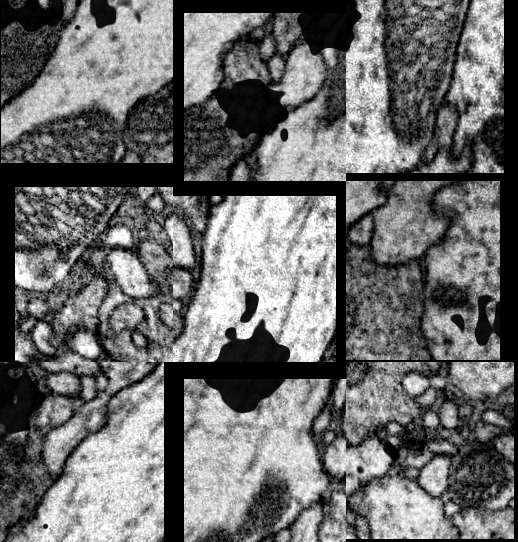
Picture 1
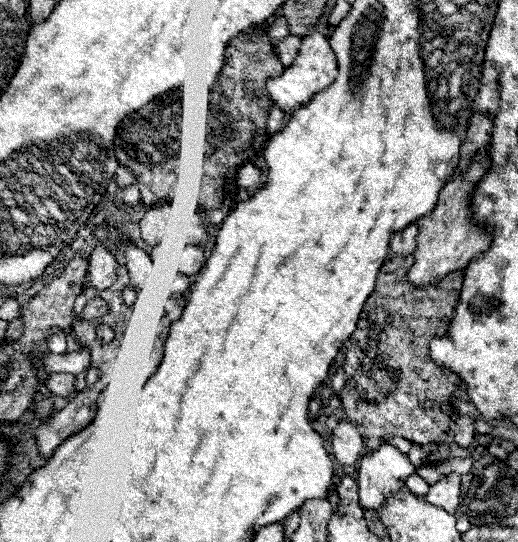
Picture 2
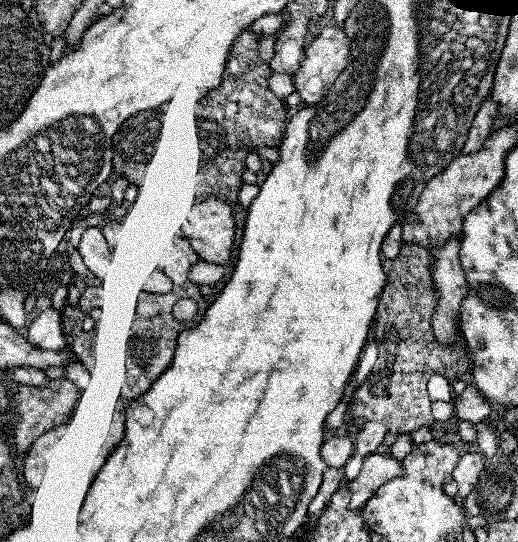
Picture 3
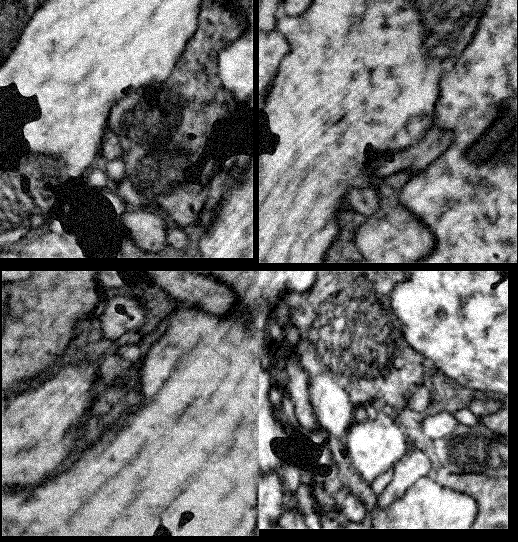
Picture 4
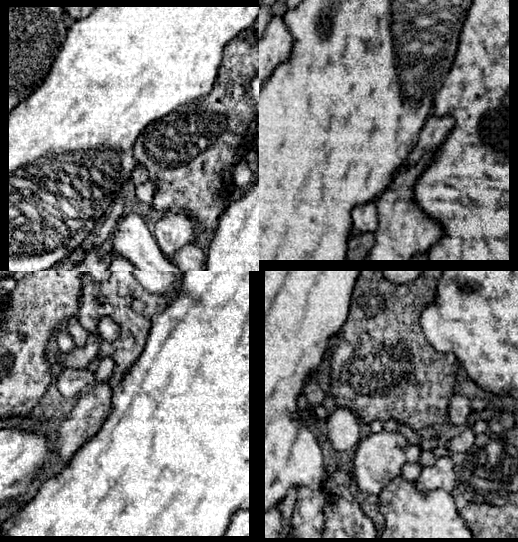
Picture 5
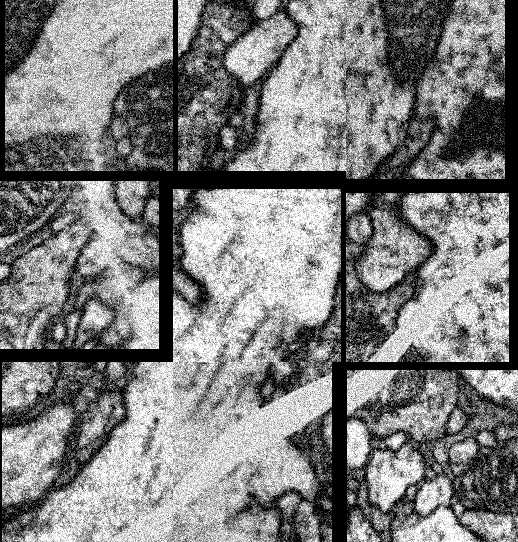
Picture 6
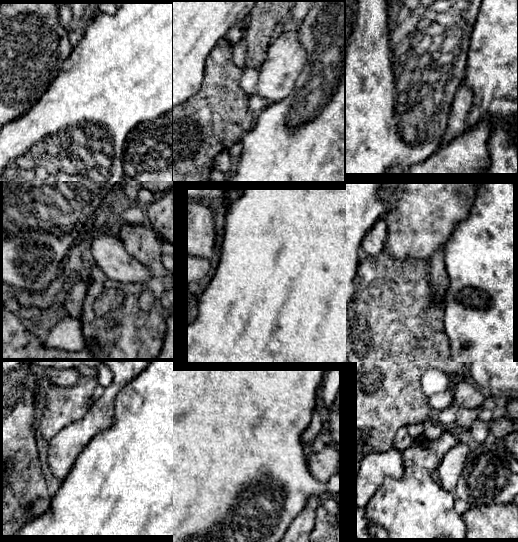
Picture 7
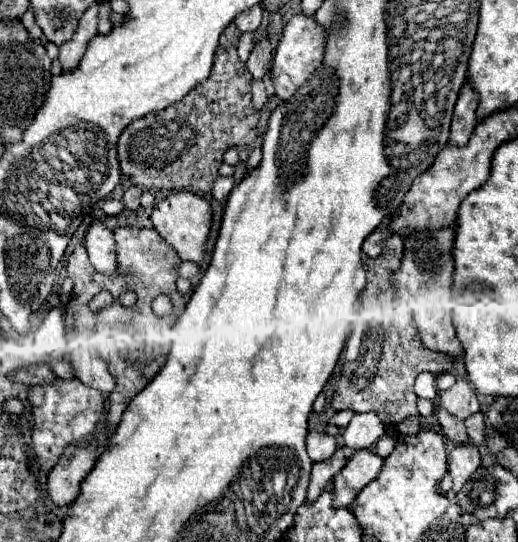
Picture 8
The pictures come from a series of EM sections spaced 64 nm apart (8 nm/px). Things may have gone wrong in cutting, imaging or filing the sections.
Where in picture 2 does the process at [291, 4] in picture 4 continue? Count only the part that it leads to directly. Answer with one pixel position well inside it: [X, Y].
[345, 0]

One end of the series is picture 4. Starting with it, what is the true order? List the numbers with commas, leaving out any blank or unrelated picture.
4, 6, 5, 2, 1, 7, 3, 8

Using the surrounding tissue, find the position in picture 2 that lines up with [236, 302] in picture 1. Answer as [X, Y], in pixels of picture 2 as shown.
[248, 286]

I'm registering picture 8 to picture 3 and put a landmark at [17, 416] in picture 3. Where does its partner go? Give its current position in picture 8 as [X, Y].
[40, 420]

